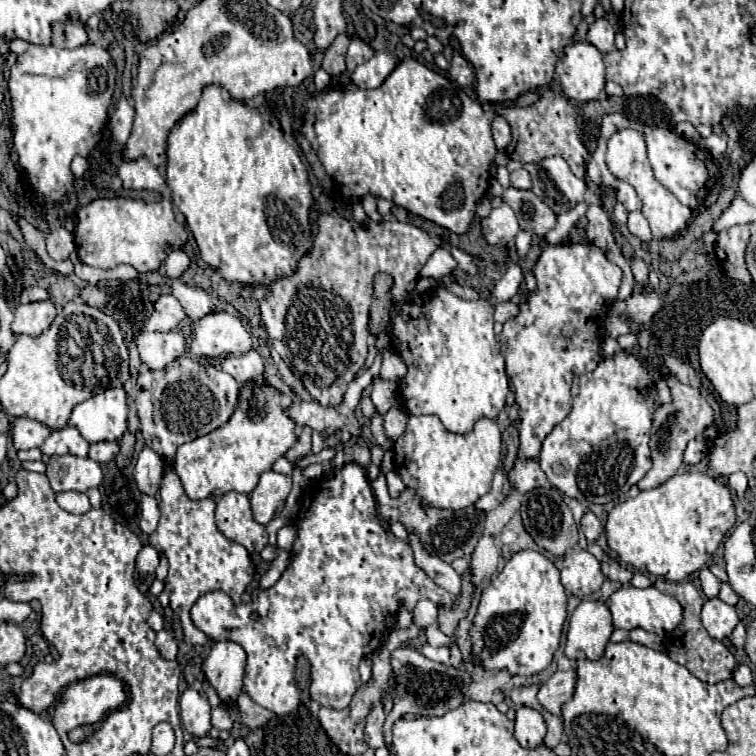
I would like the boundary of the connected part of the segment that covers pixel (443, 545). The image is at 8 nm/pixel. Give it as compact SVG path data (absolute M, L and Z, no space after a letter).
M381 467L379 469L379 478L371 486L375 490L375 498L377 498L381 516L385 516L391 524L401 522L409 534L419 536L421 546L431 556L437 556L447 564L451 564L455 558L465 558L465 560L471 558L471 554L479 542L479 536L483 534L483 526L485 526L483 512L479 512L475 506L465 508L465 510L457 510L457 512L455 510L439 510L439 508L421 508L421 502L413 490L405 490L399 498L391 498L387 492L385 474Z

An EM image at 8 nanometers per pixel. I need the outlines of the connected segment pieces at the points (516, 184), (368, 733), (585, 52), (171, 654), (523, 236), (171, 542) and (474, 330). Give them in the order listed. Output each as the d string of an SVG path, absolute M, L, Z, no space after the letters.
M515 170L511 172L511 186L519 190L529 190L531 188L531 178L527 170Z
M375 704L367 718L365 726L365 742L369 744L371 750L379 750L385 746L385 736L383 736L383 724L385 724L385 714L383 714L383 704Z
M575 42L571 46L565 46L563 56L557 60L555 66L555 76L559 80L559 86L563 94L573 100L573 102L589 102L597 100L599 92L605 88L605 64L603 64L603 54L589 42Z
M167 630L157 632L155 646L157 646L159 654L161 654L165 660L173 660L173 658L177 656L177 642L175 642L173 634L171 634L171 632L167 632Z
M521 230L521 232L517 234L515 242L517 242L517 256L519 256L519 258L525 258L527 250L529 250L529 244L531 244L531 232Z
M167 468L163 476L163 484L159 488L159 510L161 520L157 530L149 536L149 544L167 556L169 576L165 590L171 598L173 612L181 618L185 642L192 645L205 645L207 637L197 630L189 618L189 610L193 602L203 594L203 590L225 590L235 602L241 600L241 594L253 580L253 564L249 552L243 546L227 540L215 526L215 502L211 498L205 500L189 500L183 492L179 476Z
M435 288L433 298L425 306L403 302L391 308L391 336L395 350L407 364L405 386L401 388L401 404L409 414L435 414L449 432L467 434L481 418L497 418L505 408L507 374L505 356L493 334L493 306L479 300L461 300L455 294Z

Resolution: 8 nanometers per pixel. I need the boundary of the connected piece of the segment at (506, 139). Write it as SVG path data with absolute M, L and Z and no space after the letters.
M497 116L493 120L493 138L495 138L495 144L497 144L497 150L503 152L507 148L507 144L511 142L511 130L509 130L509 124L505 118Z

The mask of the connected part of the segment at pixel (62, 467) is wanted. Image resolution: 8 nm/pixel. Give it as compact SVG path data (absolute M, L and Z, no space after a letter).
M63 454L63 456L53 456L47 462L47 478L51 482L51 488L55 492L67 492L67 490L75 490L75 492L87 492L89 488L97 488L103 480L103 470L99 466L99 462L91 460L91 458L79 458L73 454Z

